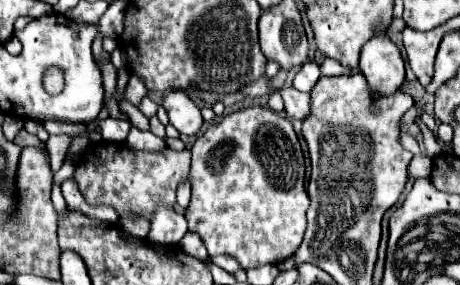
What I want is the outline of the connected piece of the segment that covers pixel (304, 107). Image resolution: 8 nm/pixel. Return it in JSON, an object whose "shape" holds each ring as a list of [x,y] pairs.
{"shape":[[[278,89],[278,93],[282,95],[284,99],[284,109],[288,113],[288,117],[294,117],[294,119],[302,119],[302,117],[308,117],[310,113],[310,95],[308,93],[302,93],[298,89]]]}

